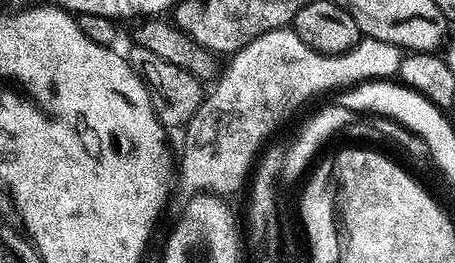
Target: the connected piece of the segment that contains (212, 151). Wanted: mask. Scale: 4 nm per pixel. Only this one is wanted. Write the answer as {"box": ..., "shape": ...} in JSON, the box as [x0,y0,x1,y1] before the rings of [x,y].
{"box":[184,27,403,190],"shape":[[[290,27],[252,39],[229,58],[230,66],[219,72],[214,90],[203,96],[201,107],[194,113],[197,120],[190,121],[193,129],[184,131],[190,137],[190,149],[184,150],[190,169],[198,165],[198,173],[210,173],[206,181],[215,181],[219,190],[232,188],[267,144],[266,136],[293,109],[329,89],[341,91],[363,81],[397,78],[403,56],[397,45],[371,37],[362,37],[340,55],[328,55],[308,47]]]}

